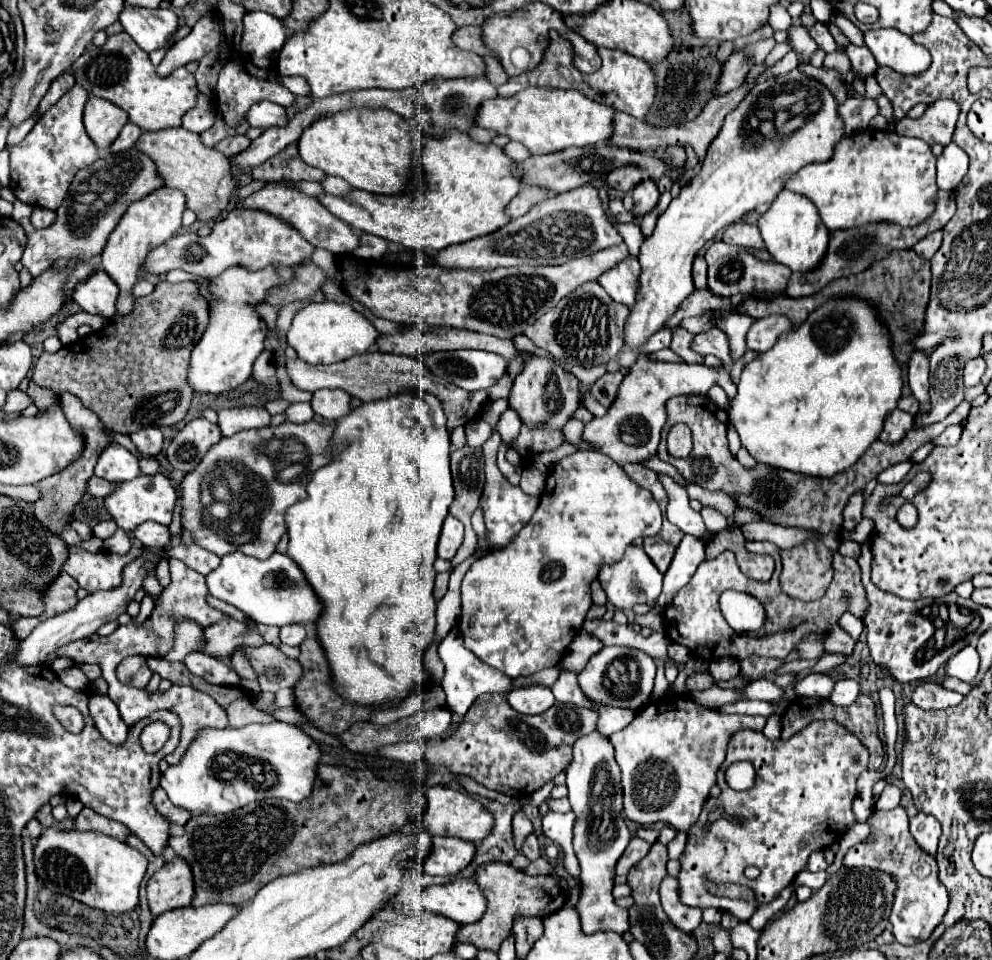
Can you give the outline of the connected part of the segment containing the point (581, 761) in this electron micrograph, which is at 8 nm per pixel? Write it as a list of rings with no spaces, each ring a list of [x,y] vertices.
[[[598,730],[576,740],[572,750],[572,762],[566,770],[566,788],[568,788],[568,800],[576,814],[572,842],[582,870],[580,872],[582,892],[576,904],[582,930],[584,934],[604,930],[622,934],[628,930],[628,910],[620,908],[612,898],[614,864],[626,850],[632,836],[622,818],[624,790],[620,786],[620,768],[616,766],[614,760],[614,746]]]

